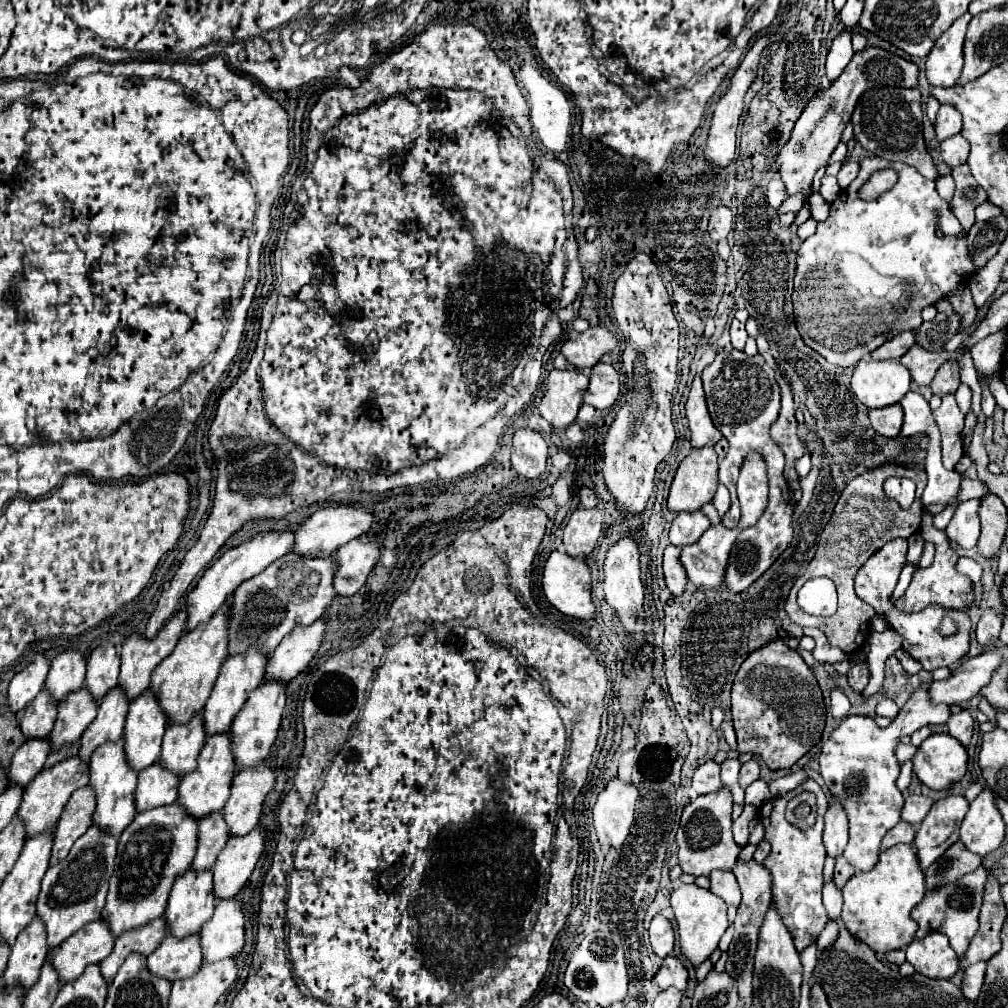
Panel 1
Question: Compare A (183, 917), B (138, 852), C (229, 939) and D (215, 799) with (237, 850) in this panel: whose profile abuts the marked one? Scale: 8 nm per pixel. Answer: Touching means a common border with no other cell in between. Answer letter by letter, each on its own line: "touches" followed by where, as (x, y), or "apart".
A: touches (212, 886)
B: apart
C: touches (225, 899)
D: apart

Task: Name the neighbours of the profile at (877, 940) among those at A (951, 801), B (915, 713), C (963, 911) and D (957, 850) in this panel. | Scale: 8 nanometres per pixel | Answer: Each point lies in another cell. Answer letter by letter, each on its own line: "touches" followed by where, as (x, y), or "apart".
A: touches (918, 857)
B: touches (873, 867)
C: touches (912, 916)
D: touches (924, 880)

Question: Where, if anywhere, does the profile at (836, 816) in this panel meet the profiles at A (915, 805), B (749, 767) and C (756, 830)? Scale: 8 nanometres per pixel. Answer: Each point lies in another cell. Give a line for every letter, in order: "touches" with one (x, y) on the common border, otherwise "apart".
A: apart
B: apart
C: apart

